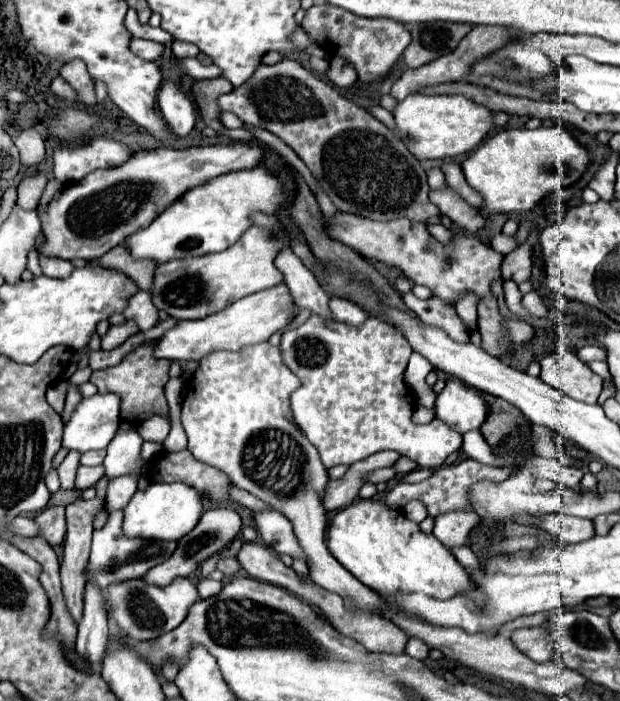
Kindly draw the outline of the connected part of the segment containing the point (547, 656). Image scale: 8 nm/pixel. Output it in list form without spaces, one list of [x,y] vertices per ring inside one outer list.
[[[522,628],[512,634],[514,646],[534,662],[554,660],[554,642],[542,628]]]

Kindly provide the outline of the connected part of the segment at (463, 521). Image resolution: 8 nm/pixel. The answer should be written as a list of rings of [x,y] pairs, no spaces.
[[[472,510],[444,512],[434,518],[434,536],[446,544],[446,548],[468,546],[470,530],[480,522],[480,516]]]

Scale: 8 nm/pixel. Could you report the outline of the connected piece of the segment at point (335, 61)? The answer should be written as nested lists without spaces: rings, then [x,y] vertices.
[[[334,56],[330,60],[330,68],[326,70],[326,76],[328,76],[328,80],[332,84],[336,84],[340,88],[348,88],[348,86],[352,86],[358,80],[356,70],[352,68],[352,64],[348,64],[346,60],[342,60],[338,56]]]

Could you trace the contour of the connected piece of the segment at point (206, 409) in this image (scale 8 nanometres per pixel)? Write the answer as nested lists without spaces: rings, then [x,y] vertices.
[[[262,342],[248,346],[240,352],[212,352],[206,358],[202,358],[198,370],[194,372],[194,378],[188,382],[186,398],[182,402],[182,426],[188,434],[188,450],[198,462],[210,464],[218,470],[222,470],[234,486],[254,494],[262,502],[266,502],[272,510],[282,512],[294,526],[294,534],[298,536],[298,542],[302,544],[302,550],[308,558],[308,578],[326,588],[328,592],[334,592],[342,598],[350,598],[360,610],[378,612],[382,614],[382,606],[386,600],[382,600],[374,590],[366,588],[362,582],[358,582],[328,550],[326,546],[326,526],[328,516],[326,508],[322,508],[322,492],[328,484],[328,472],[318,456],[318,450],[310,440],[306,440],[306,434],[294,424],[292,412],[290,412],[290,394],[300,386],[300,380],[290,374],[290,370],[282,364],[282,356],[276,346]]]

